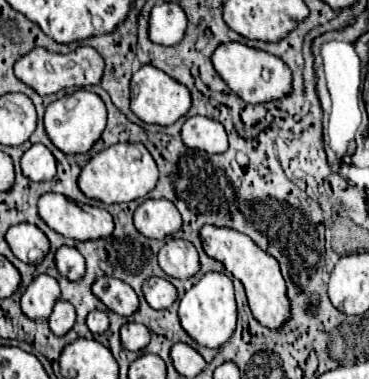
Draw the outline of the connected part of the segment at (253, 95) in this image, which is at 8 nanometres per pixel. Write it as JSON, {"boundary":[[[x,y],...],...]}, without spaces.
{"boundary":[[[241,42],[221,44],[213,54],[213,66],[219,72],[219,76],[227,82],[227,86],[239,98],[243,98],[247,104],[273,102],[273,100],[281,100],[291,94],[291,78],[293,76],[291,76],[289,66],[273,54],[267,54],[257,48],[249,48]]]}

